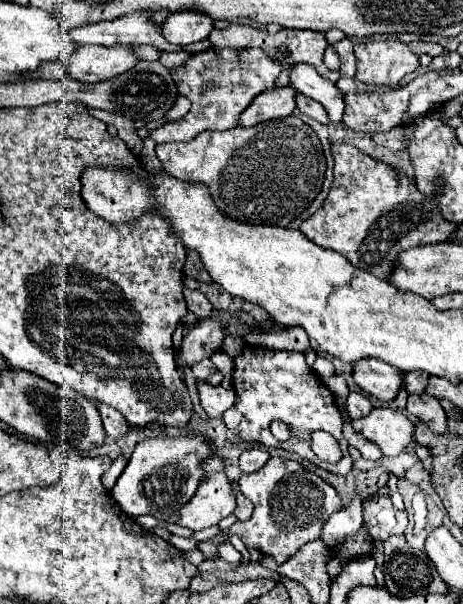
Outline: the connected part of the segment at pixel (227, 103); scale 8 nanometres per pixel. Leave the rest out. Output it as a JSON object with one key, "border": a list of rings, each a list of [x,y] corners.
{"border":[[[207,49],[203,53],[195,53],[185,65],[173,69],[173,79],[177,83],[179,95],[185,95],[191,101],[191,109],[185,117],[177,121],[163,123],[153,129],[149,137],[155,143],[171,143],[171,141],[191,141],[205,129],[225,131],[237,127],[239,115],[245,107],[263,91],[271,89],[275,79],[281,73],[281,63],[269,59],[261,49]]]}

